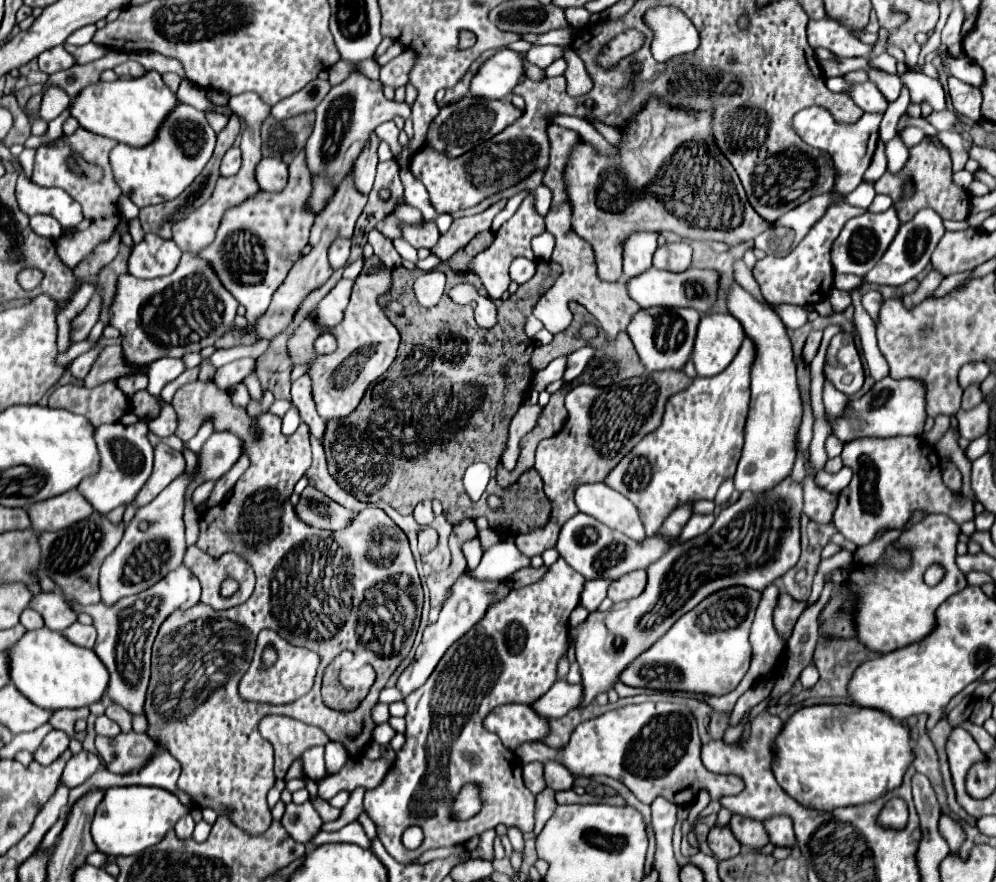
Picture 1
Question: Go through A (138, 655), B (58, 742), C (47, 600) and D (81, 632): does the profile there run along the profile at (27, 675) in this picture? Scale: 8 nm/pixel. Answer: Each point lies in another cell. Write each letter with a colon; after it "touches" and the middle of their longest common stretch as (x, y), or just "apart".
A: touches (104, 666)
B: apart
C: touches (52, 629)
D: touches (74, 643)

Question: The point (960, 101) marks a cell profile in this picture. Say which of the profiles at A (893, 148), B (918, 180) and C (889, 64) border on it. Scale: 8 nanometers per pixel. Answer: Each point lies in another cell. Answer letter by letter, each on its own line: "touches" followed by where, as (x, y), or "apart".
A: apart
B: apart
C: apart

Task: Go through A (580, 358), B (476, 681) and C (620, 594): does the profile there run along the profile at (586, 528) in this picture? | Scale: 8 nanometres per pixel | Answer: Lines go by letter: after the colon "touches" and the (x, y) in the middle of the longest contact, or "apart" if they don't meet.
A: apart
B: touches (573, 568)
C: touches (628, 573)

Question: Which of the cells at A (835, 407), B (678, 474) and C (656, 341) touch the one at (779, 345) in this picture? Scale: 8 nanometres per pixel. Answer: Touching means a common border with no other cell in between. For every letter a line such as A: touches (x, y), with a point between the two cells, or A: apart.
A: apart
B: touches (748, 403)
C: apart

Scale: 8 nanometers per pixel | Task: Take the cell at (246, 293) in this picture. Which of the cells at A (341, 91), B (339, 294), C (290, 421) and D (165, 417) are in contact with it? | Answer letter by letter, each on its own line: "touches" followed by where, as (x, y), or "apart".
A: touches (306, 162)
B: apart
C: apart
D: apart

